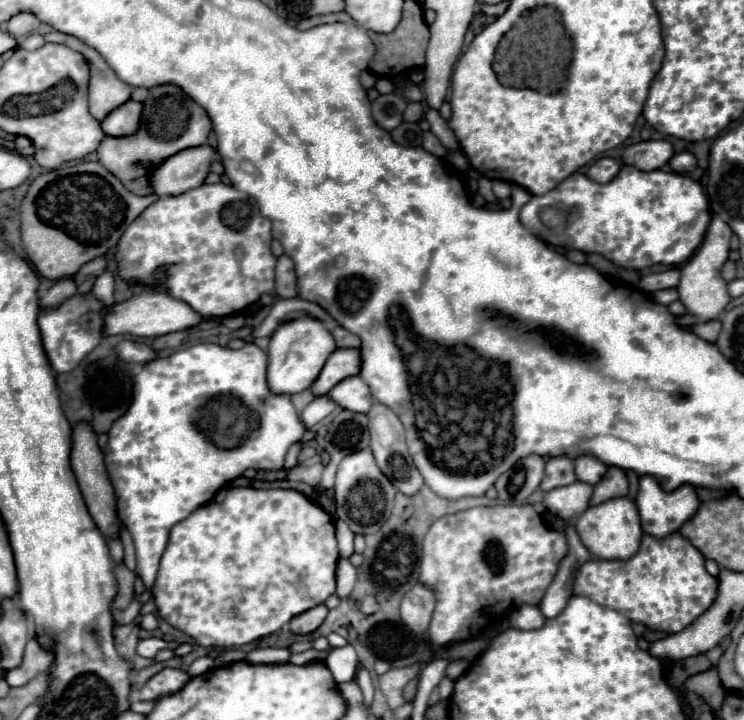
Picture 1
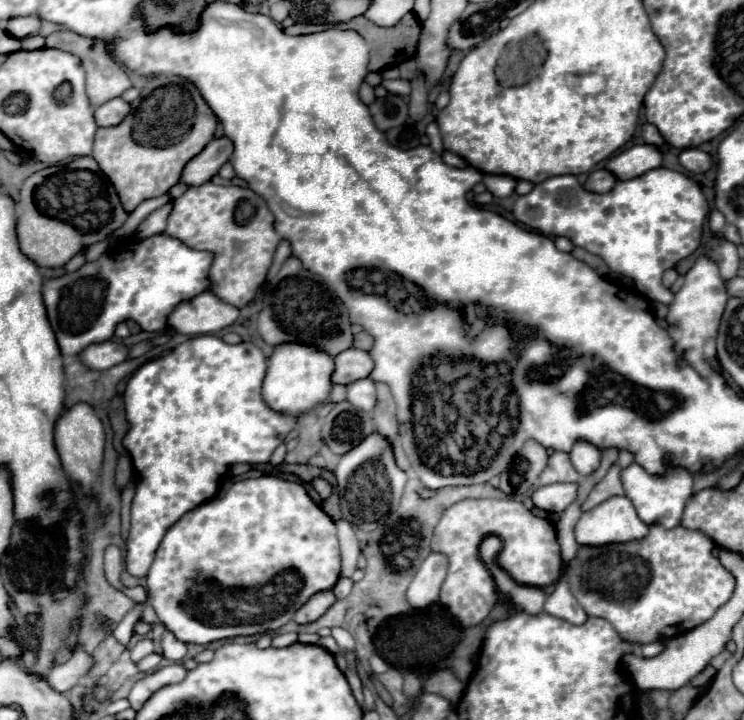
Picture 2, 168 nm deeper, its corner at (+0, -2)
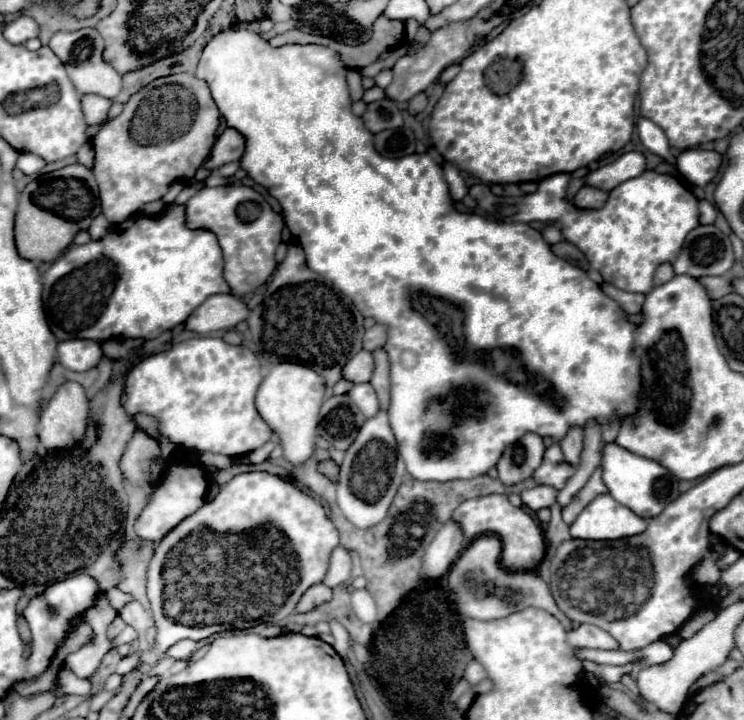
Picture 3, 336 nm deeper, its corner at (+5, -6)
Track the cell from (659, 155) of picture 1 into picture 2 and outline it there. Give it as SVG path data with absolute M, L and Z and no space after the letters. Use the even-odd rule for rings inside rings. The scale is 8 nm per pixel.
M634 145L608 161L608 171L618 179L634 179L662 165L662 151L654 145Z

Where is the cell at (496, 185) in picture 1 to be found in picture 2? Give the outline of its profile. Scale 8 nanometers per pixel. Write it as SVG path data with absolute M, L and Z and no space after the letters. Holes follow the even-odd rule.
M484 175L482 183L494 197L508 197L514 193L514 187L516 187L516 179L506 175Z

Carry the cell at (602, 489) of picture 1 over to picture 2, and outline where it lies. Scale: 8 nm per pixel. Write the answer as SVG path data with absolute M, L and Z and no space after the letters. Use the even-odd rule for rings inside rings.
M612 465L610 471L606 473L606 477L592 489L592 493L588 495L586 503L584 503L584 511L596 507L598 503L614 497L614 495L624 495L624 487L620 483L620 467Z

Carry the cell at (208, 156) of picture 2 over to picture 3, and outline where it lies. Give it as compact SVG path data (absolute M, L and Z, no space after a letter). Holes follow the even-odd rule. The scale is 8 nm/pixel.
M227 127L219 135L219 139L215 141L211 157L207 161L207 167L219 169L225 163L239 161L243 157L243 151L245 151L245 139L243 139L243 135L239 135L239 131L235 131L235 129Z

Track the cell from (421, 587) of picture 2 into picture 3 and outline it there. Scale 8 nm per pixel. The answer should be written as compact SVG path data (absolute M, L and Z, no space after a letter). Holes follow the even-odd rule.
M453 519L447 521L427 547L425 559L423 559L423 573L421 579L439 579L443 577L453 561L459 557L459 551L467 547L467 539Z

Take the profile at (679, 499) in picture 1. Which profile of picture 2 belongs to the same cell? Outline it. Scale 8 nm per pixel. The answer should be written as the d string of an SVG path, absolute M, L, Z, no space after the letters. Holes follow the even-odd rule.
M632 463L628 469L622 471L620 477L622 477L622 483L624 483L626 497L634 503L638 517L646 525L658 523L658 525L664 525L668 529L676 527L680 523L680 519L682 519L682 511L684 511L688 499L694 493L692 491L692 475L688 471L684 471L684 469L670 467L666 477L658 477L658 475L648 475L640 465Z

